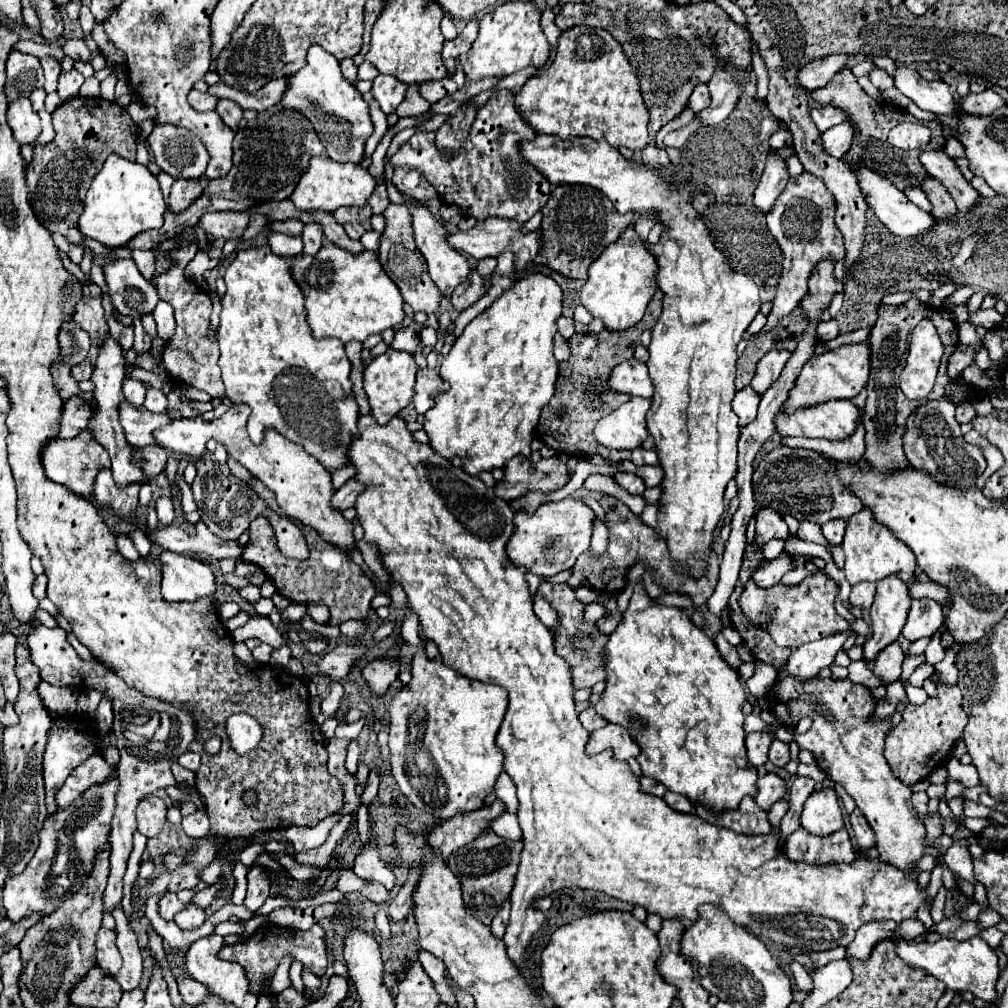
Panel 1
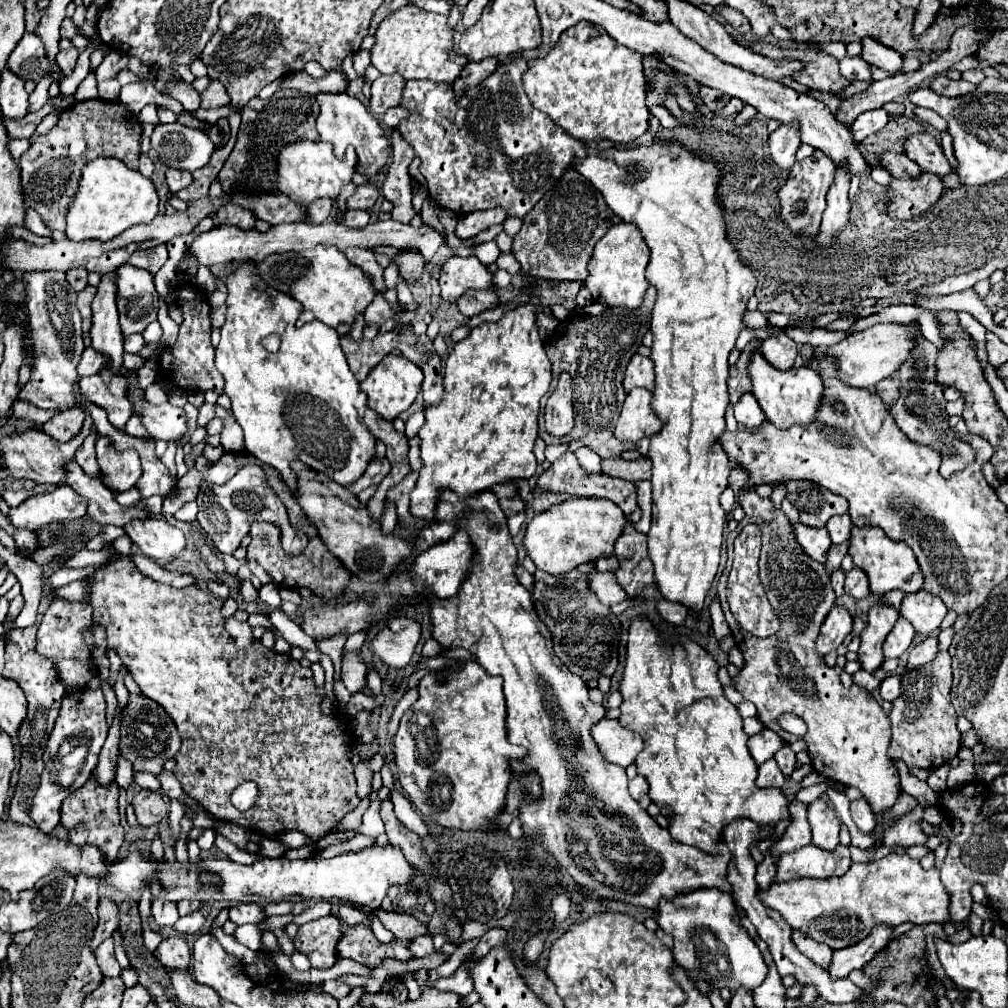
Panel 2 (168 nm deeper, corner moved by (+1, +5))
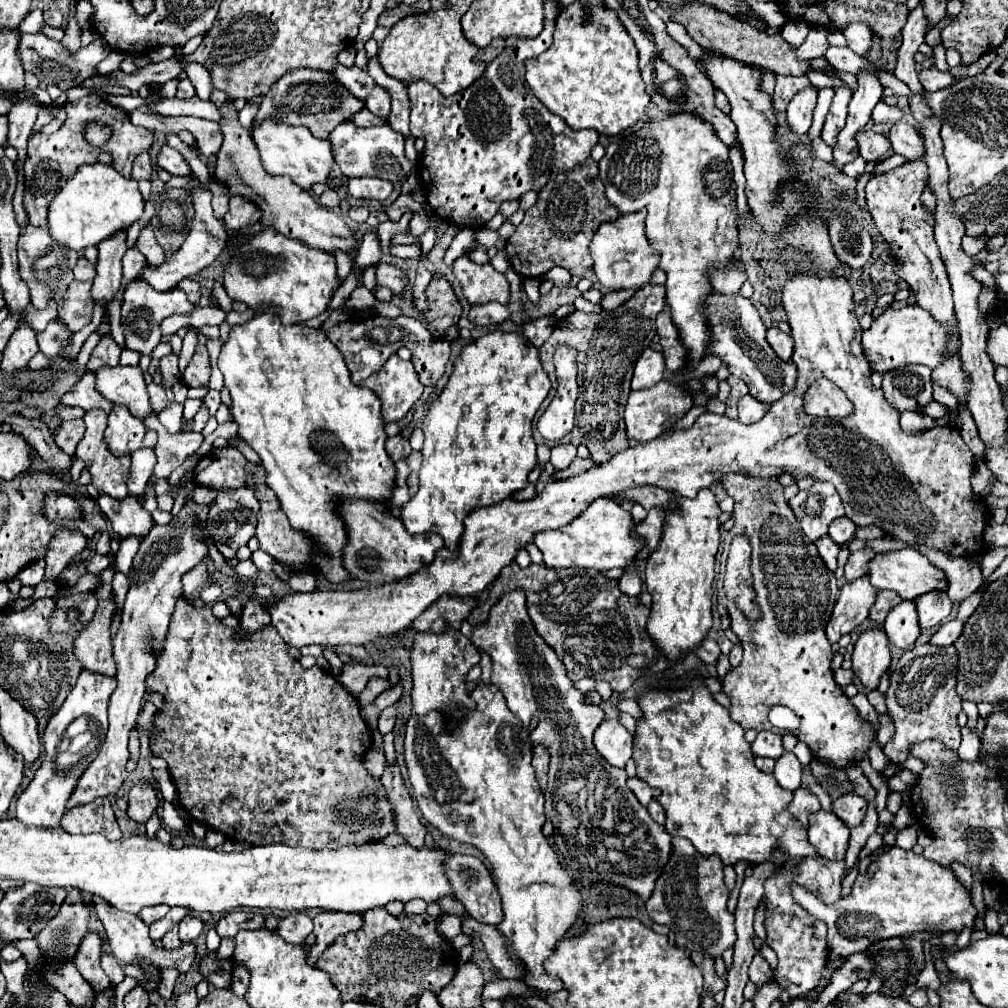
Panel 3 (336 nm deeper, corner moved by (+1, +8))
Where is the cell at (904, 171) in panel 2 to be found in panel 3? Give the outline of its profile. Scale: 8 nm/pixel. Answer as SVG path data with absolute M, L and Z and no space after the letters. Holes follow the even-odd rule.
M860 130L858 132L858 152L864 160L878 160L878 158L888 158L890 152L890 142L886 136L874 132L874 130Z

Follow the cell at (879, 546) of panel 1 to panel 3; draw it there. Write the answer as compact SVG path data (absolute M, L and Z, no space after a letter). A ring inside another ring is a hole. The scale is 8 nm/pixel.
M912 548L878 554L870 562L870 584L876 586L878 590L894 590L902 600L914 600L930 590L942 590L942 592L948 590L948 578L944 570L936 568L924 554Z

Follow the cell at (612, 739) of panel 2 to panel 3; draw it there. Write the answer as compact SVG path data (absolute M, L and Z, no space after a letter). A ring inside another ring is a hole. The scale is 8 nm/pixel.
M604 720L598 726L594 746L616 768L624 768L632 758L632 736L618 720Z

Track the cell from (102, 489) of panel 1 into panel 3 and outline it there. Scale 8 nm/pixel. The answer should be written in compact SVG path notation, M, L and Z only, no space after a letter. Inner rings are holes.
M114 406L114 410L108 414L106 442L116 456L138 450L142 446L144 432L144 422L140 418L134 418L126 406Z

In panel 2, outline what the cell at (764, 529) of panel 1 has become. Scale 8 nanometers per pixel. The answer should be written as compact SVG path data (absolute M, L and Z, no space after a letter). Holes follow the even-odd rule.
M796 523L794 525L794 537L796 541L802 545L804 553L816 561L824 561L824 555L830 547L830 537L828 537L828 531L826 527L808 527L808 525L802 525L802 523Z

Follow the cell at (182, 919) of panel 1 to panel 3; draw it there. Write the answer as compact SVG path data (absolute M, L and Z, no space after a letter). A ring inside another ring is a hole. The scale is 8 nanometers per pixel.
M186 916L180 922L180 942L192 942L192 940L196 940L198 934L202 932L202 928L204 928L204 922L200 918Z

